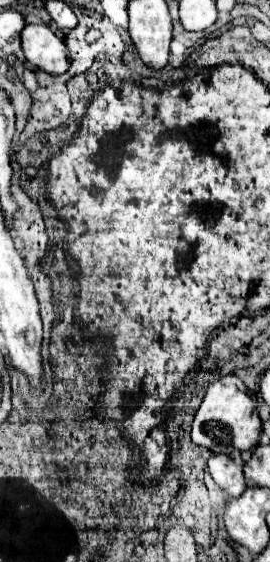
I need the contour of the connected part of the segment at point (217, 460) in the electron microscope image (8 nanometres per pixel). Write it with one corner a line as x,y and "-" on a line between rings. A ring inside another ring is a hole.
239,453
231,455
211,455
209,459
209,473
213,481
231,497
237,499
245,491
245,477
243,477
243,461

